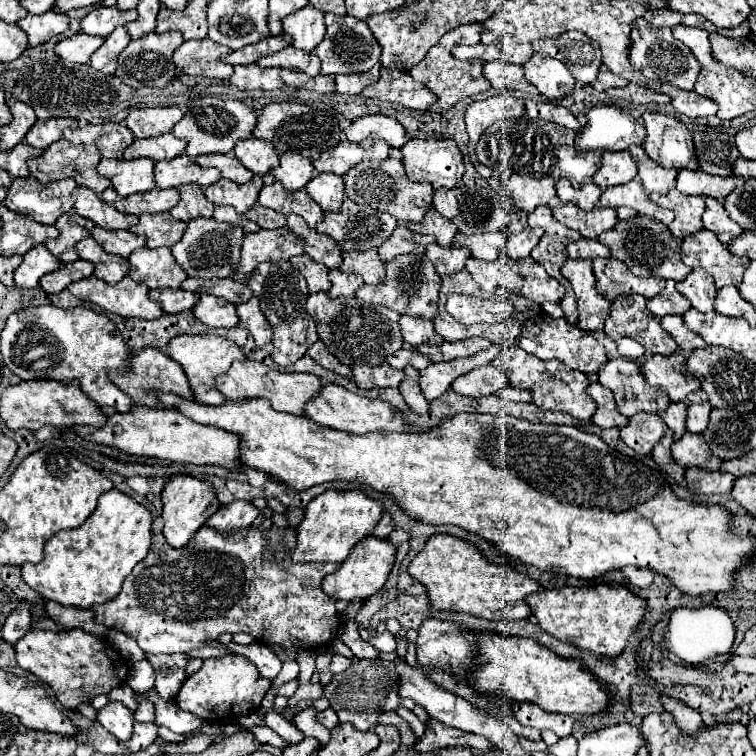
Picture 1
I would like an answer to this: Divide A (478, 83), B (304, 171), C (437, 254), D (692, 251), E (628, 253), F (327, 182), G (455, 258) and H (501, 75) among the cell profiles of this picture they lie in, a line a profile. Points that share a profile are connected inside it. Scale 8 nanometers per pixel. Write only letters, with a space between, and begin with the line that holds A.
A
B
C G
D
E
F
H

